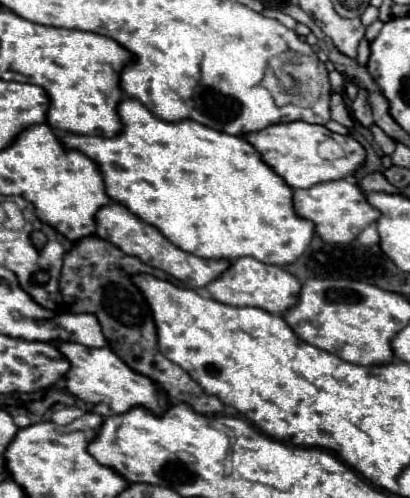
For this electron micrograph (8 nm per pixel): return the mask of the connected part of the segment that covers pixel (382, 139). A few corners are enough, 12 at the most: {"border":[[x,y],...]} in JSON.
{"border":[[370,125],[374,141],[392,155],[392,141],[378,125]]}

